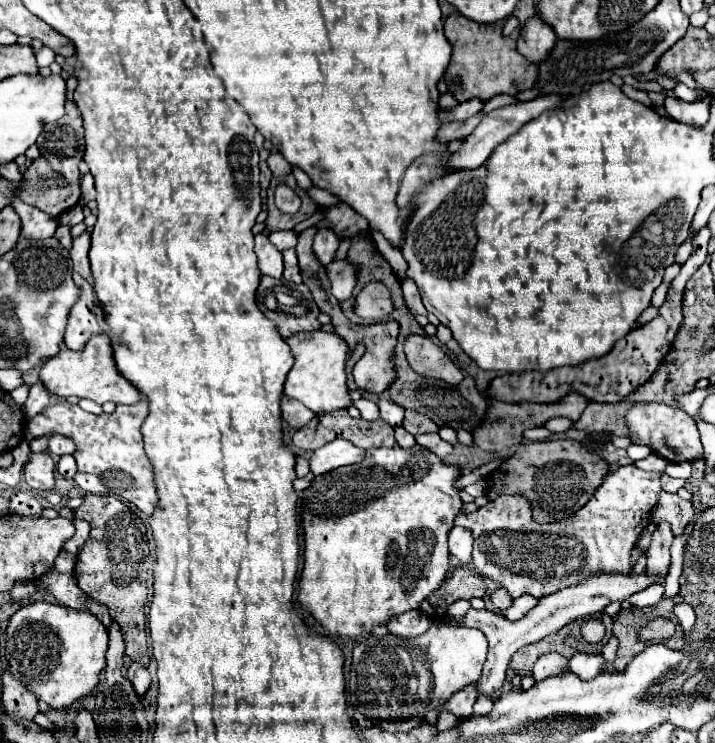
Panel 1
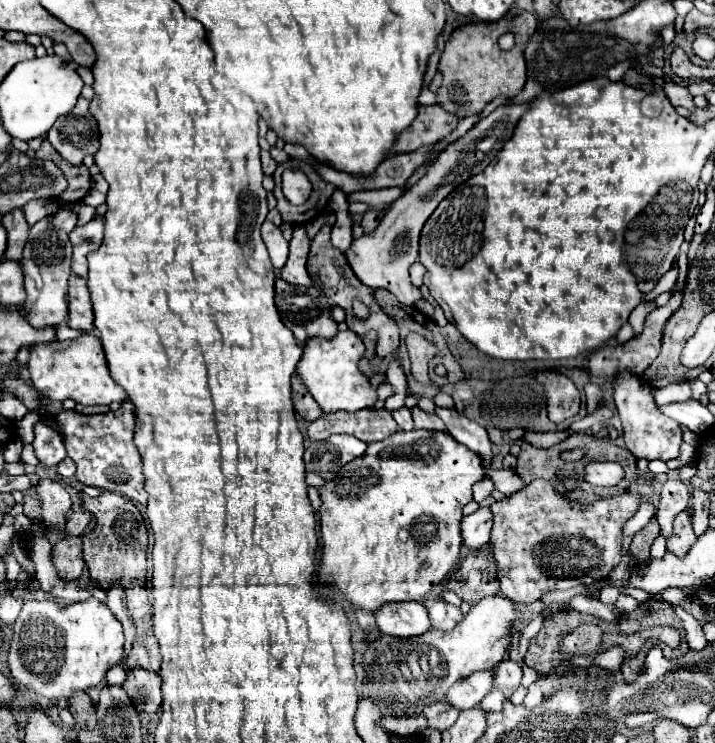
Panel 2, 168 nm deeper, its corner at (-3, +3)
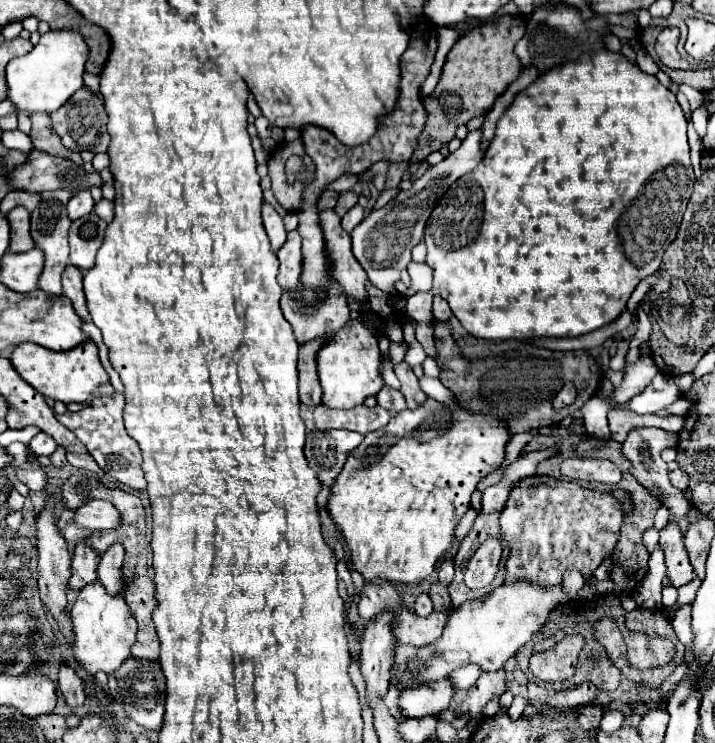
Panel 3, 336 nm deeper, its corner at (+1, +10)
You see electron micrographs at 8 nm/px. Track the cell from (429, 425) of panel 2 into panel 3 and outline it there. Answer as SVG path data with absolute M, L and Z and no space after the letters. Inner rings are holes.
M400 361L400 363L394 367L394 371L396 371L396 377L398 377L400 383L402 383L400 391L402 391L402 395L406 397L408 407L410 407L410 409L416 409L418 405L422 405L422 403L426 401L426 393L422 393L420 385L418 385L418 377L414 375L414 371L412 371L404 361Z

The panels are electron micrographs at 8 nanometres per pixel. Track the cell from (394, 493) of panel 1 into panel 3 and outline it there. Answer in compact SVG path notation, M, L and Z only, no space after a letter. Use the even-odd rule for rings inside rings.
M426 399L418 409L404 409L390 423L366 435L366 439L350 453L342 473L332 487L328 513L342 529L352 553L352 565L366 581L374 577L386 581L420 583L430 577L436 561L448 551L454 541L454 527L470 509L470 497L476 485L494 473L506 457L510 431L494 417L482 417L468 409L438 409L438 401Z

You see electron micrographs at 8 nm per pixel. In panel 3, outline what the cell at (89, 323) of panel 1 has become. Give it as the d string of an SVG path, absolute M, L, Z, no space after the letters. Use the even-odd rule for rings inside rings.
M68 265L62 275L62 285L64 285L64 295L74 303L76 313L84 321L90 321L90 313L86 309L86 297L84 297L84 289L82 289L82 271L74 265Z

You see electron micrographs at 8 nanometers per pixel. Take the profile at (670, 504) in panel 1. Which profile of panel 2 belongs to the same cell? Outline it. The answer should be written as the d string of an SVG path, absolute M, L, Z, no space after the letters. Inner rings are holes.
M684 510L676 516L674 520L674 534L672 538L666 542L666 548L670 552L674 552L676 556L684 556L688 552L688 548L694 544L696 534L692 530L692 522L690 522L690 514Z

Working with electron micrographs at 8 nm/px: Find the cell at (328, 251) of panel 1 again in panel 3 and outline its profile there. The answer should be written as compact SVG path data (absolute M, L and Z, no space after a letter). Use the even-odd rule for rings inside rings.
M356 205L356 207L352 207L352 209L342 217L342 227L344 227L346 231L352 231L362 219L364 219L364 209L362 209L360 205Z

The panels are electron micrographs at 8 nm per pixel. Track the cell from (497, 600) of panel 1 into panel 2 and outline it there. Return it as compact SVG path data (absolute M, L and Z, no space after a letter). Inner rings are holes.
M488 596L480 600L466 614L466 620L452 632L432 628L422 636L408 638L410 642L406 650L400 648L406 640L382 634L364 650L364 678L360 690L378 702L384 716L420 716L422 708L440 702L454 682L470 676L472 672L494 668L504 660L504 652L508 650L508 626L516 618L518 614L510 600Z

